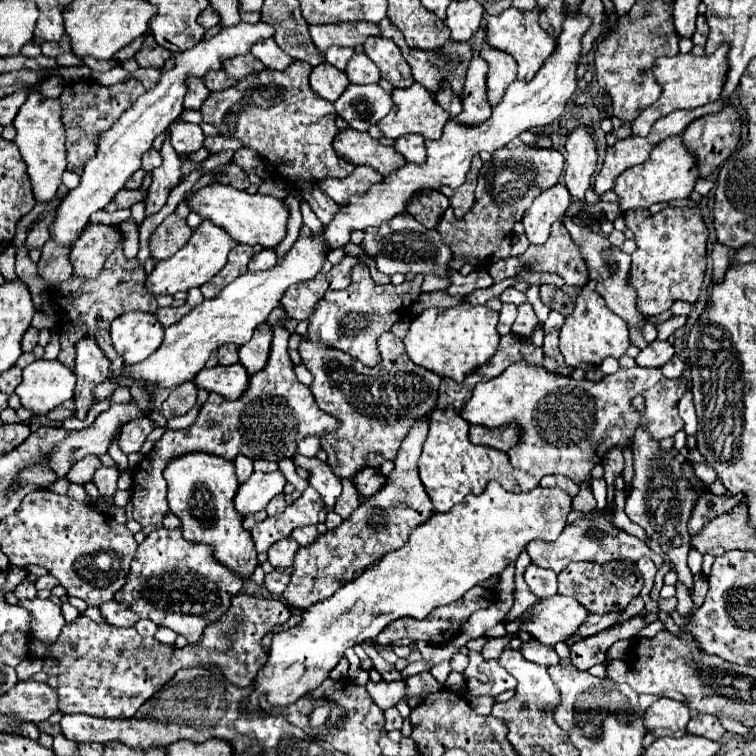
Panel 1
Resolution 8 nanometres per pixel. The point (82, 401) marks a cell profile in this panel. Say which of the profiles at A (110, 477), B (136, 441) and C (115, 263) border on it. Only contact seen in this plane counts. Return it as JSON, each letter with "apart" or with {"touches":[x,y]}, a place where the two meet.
{"A":"apart","B":"apart","C":{"touches":[99,349]}}

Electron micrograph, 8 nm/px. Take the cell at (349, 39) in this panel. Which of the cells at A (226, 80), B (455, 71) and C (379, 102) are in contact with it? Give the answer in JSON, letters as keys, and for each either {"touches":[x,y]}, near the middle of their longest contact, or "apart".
{"A":"apart","B":{"touches":[379,29]},"C":"apart"}

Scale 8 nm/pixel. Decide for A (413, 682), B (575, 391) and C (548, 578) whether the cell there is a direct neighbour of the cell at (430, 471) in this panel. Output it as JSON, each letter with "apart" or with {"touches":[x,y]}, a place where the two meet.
{"A":"apart","B":{"touches":[512,472]},"C":"apart"}

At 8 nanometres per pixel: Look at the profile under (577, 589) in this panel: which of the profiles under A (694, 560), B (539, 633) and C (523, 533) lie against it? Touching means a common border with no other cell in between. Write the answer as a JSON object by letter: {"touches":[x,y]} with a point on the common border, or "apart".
{"A":"apart","B":{"touches":[575,601]},"C":"apart"}

